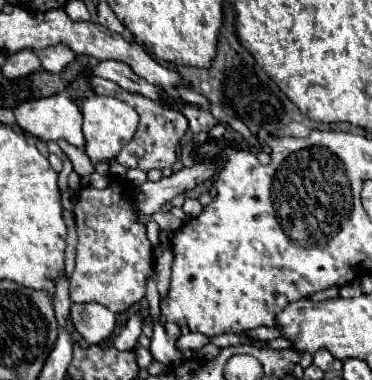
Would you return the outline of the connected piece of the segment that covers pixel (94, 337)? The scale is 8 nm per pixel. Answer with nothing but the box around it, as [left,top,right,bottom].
[71,304,115,344]

